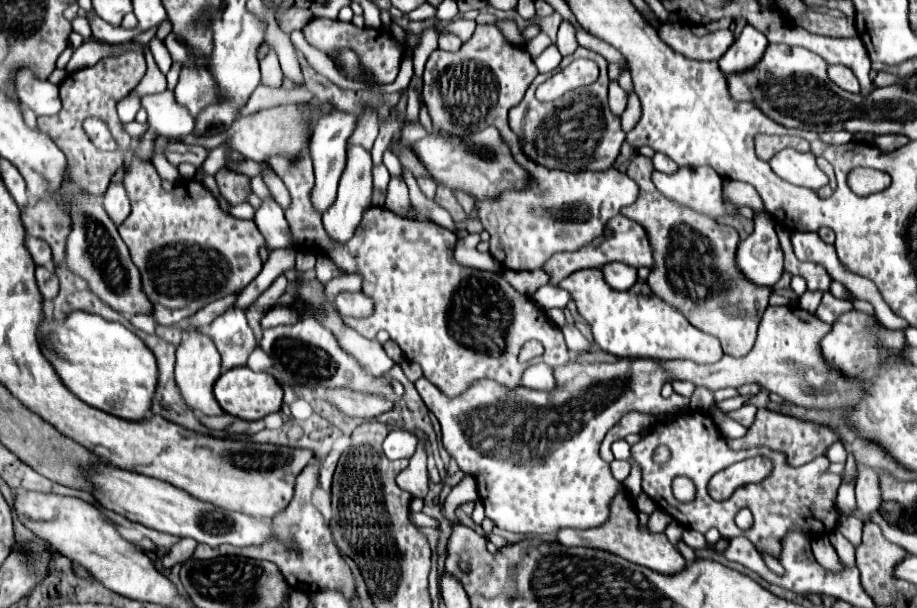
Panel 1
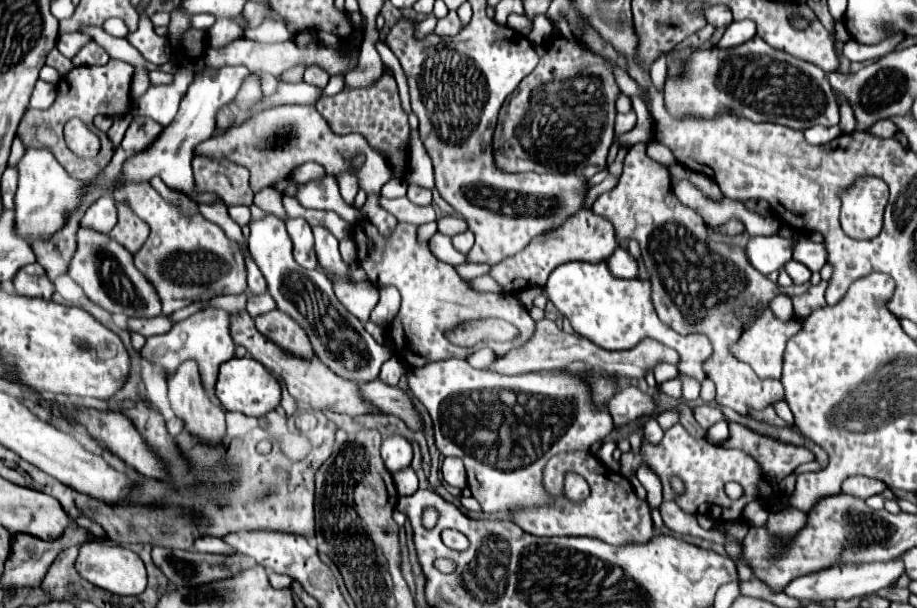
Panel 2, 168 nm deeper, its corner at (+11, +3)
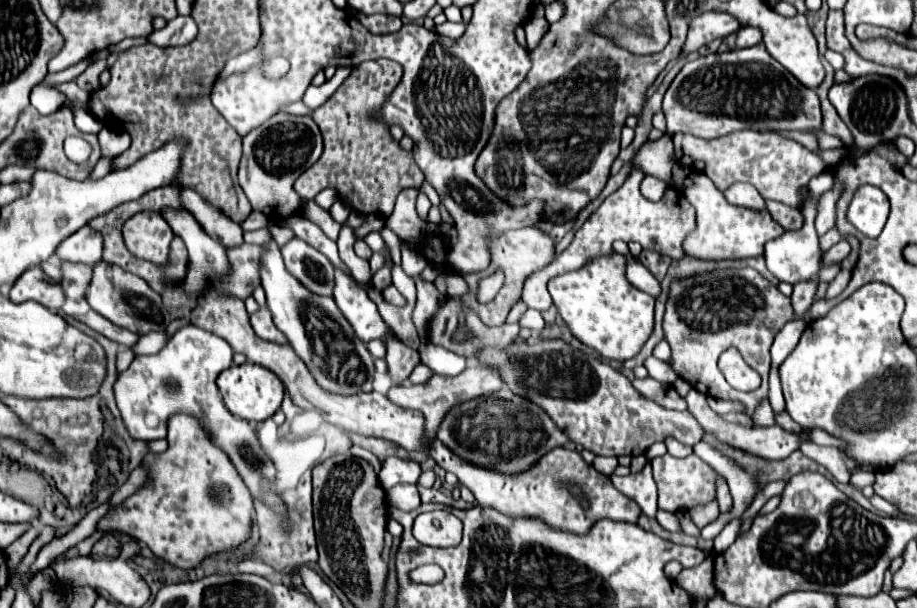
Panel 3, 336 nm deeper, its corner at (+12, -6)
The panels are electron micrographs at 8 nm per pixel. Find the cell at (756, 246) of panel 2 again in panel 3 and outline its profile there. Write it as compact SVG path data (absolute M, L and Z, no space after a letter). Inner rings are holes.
M808 218L808 222L800 230L784 232L780 238L772 240L764 248L764 258L766 258L766 268L780 280L788 284L796 284L802 280L814 280L820 272L820 256L822 250L818 246L818 236L814 230L814 220Z

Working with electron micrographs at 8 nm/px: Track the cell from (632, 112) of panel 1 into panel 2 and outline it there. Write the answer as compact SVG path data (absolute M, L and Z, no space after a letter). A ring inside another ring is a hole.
M629 111L627 115L617 115L617 121L615 121L615 133L617 133L617 135L623 135L623 133L631 131L631 129L635 127L635 121L637 121L635 111Z

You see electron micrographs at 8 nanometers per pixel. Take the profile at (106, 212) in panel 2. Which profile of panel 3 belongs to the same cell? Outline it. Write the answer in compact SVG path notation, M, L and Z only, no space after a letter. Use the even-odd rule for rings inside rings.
M82 226L58 246L56 254L60 260L92 266L92 262L102 258L102 234L92 226Z

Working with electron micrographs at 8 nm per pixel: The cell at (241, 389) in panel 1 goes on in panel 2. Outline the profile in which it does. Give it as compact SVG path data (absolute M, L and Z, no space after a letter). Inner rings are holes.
M233 357L227 363L223 363L219 369L215 395L227 411L239 411L239 413L245 413L251 417L263 417L279 405L281 385L259 361L255 361L251 357L243 357L243 359Z

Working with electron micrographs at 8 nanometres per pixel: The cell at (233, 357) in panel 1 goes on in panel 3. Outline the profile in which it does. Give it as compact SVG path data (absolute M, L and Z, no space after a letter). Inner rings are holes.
M188 324L180 328L156 354L138 354L134 362L120 374L116 380L114 392L116 392L116 404L120 408L120 414L124 418L124 424L128 426L128 432L132 432L132 438L136 440L158 440L166 438L166 426L168 418L174 412L192 412L200 418L202 426L208 430L212 442L220 446L232 464L236 466L238 474L250 488L252 496L264 500L268 506L272 506L276 512L284 514L284 504L280 502L274 486L274 464L260 448L260 442L256 438L256 432L252 430L250 422L236 418L228 412L224 406L216 378L222 370L232 366L232 348L226 340L220 336L196 328L194 324ZM260 480L270 480L268 488L260 486Z

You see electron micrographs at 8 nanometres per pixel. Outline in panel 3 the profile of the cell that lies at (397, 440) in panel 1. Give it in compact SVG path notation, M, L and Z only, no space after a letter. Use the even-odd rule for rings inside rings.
M390 456L382 462L380 468L380 484L384 490L390 490L396 484L416 484L420 476L420 464L414 460L402 460L398 456Z

